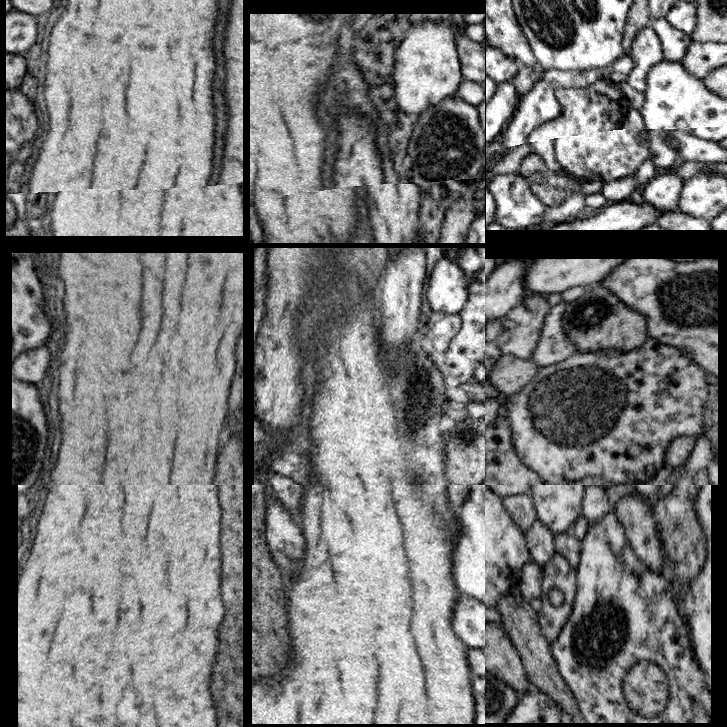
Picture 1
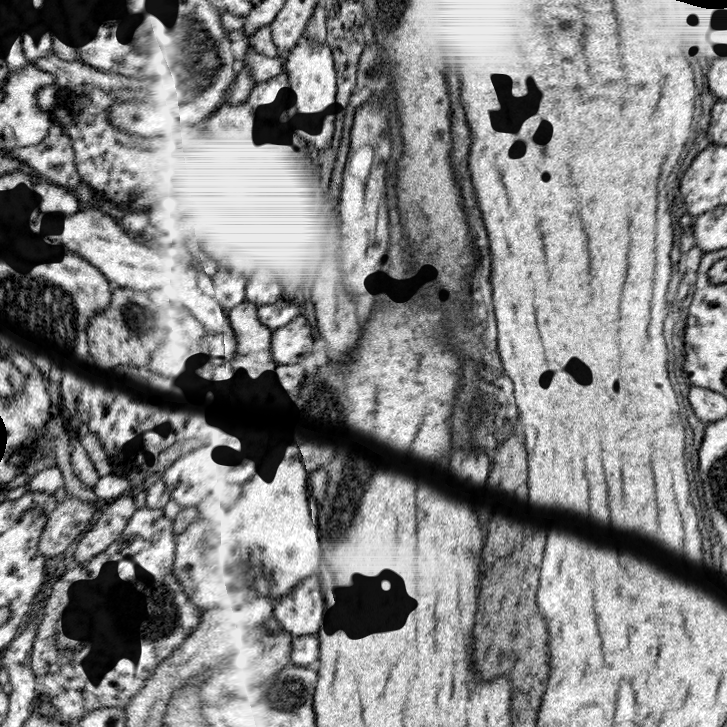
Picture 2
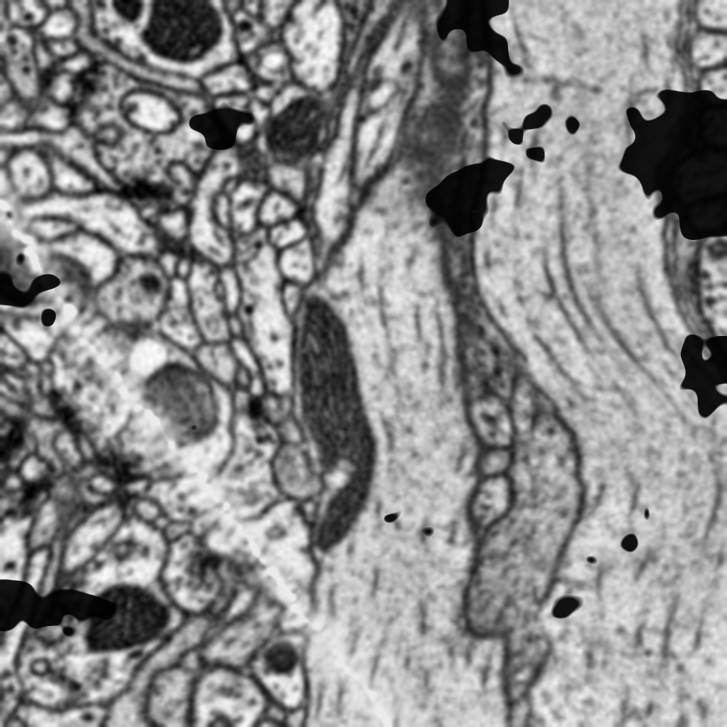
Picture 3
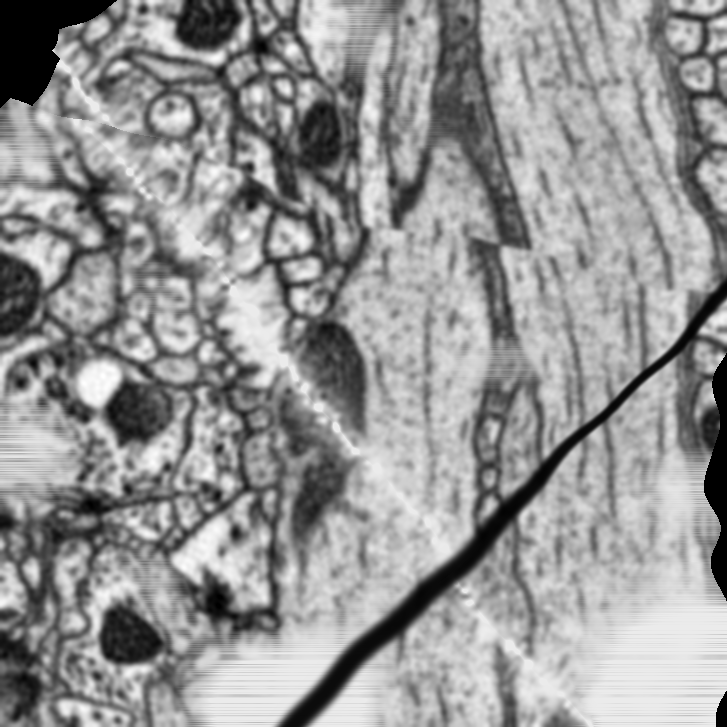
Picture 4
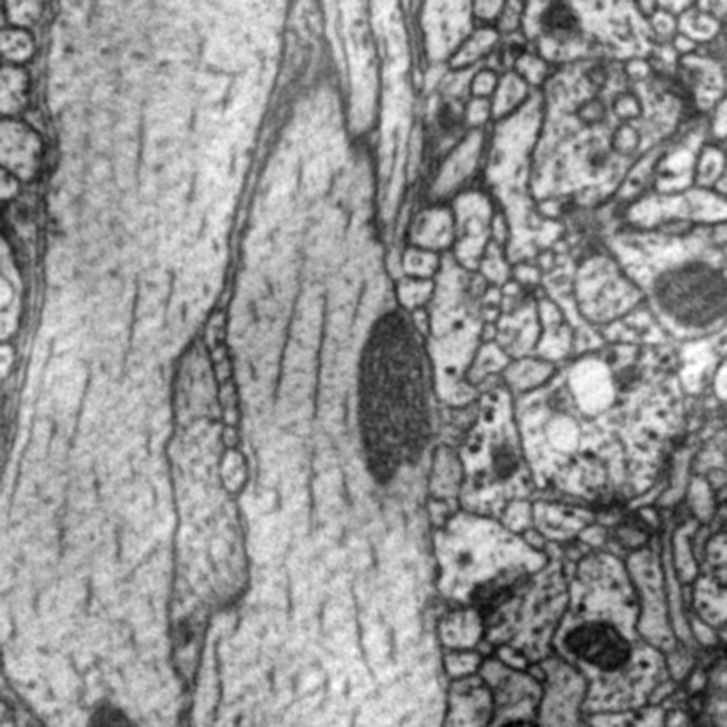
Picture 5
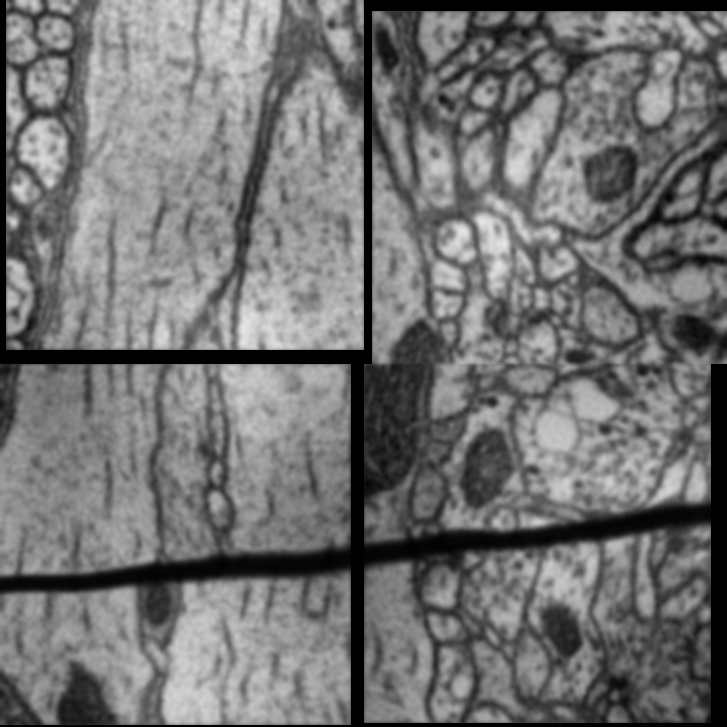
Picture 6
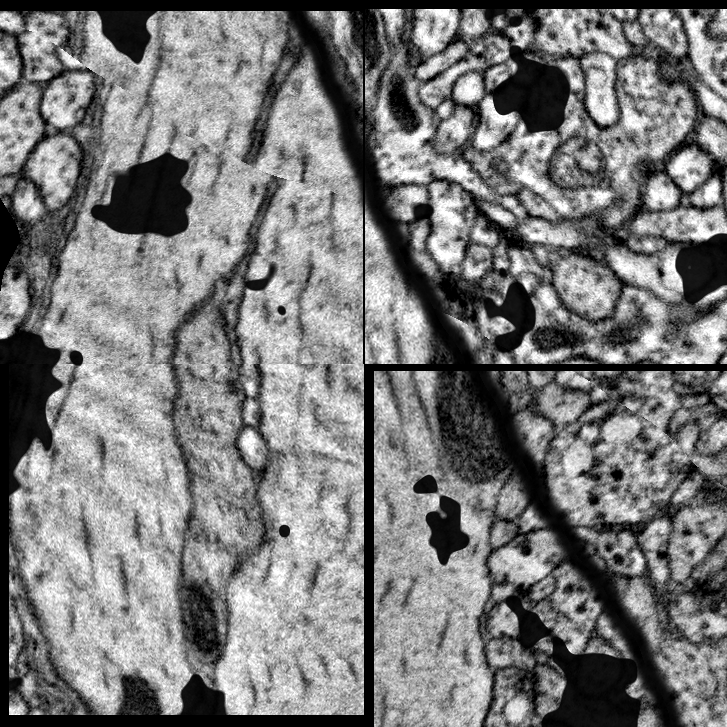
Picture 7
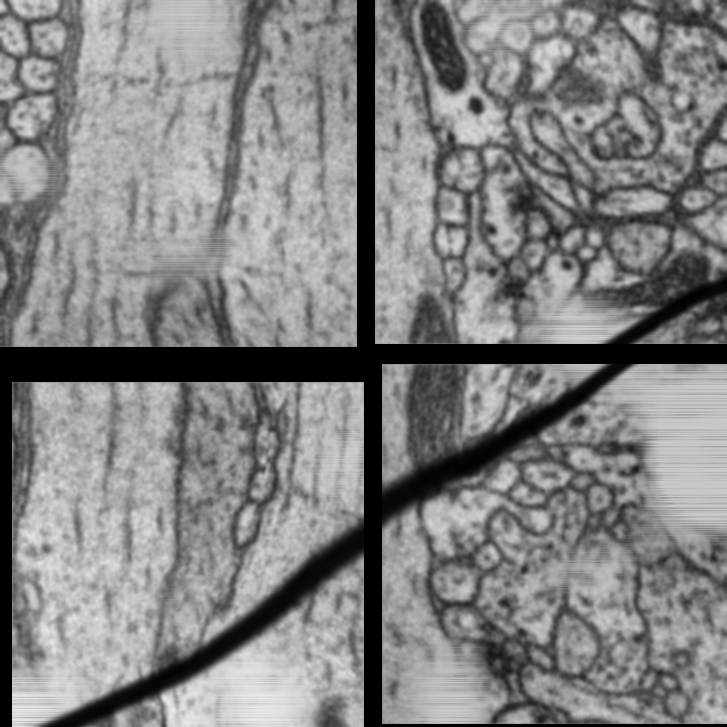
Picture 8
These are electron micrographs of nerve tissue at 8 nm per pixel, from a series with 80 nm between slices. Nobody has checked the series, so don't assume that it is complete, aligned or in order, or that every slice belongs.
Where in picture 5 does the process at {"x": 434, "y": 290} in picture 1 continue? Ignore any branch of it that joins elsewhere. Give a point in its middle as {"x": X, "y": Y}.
{"x": 414, "y": 293}

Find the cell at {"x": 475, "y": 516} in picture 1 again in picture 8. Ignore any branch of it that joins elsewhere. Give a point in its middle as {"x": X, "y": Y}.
{"x": 453, "y": 525}

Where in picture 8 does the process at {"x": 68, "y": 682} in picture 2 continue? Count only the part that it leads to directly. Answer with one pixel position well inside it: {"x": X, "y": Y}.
{"x": 603, "y": 588}

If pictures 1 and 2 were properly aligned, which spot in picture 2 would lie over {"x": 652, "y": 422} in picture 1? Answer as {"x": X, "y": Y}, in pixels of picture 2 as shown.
{"x": 117, "y": 403}

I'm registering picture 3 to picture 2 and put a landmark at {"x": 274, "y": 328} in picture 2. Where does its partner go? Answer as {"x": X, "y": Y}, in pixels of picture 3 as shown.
{"x": 282, "y": 250}

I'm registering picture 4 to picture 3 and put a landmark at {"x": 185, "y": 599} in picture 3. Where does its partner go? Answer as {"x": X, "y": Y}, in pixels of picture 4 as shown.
{"x": 170, "y": 626}

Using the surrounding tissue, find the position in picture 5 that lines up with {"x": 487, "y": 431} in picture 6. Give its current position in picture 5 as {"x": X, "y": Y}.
{"x": 501, "y": 428}

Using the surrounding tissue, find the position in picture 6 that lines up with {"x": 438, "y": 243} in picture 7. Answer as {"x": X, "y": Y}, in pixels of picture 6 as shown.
{"x": 489, "y": 288}

